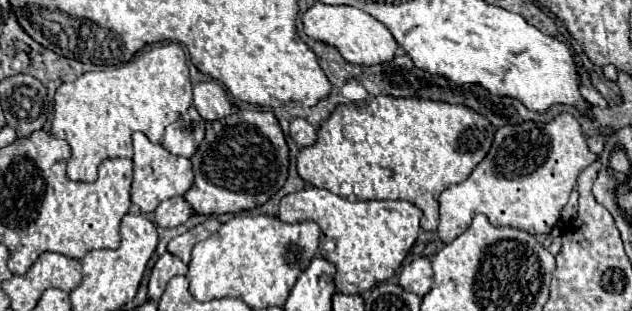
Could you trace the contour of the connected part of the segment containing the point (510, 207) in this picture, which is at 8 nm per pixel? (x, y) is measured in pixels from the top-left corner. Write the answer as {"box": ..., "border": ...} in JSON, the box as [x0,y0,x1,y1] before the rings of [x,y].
{"box":[439,112,597,242],"border":[[[561,112],[551,122],[523,122],[515,126],[503,126],[495,132],[493,146],[485,160],[471,172],[471,176],[461,182],[449,186],[439,202],[441,202],[441,222],[439,222],[439,236],[443,242],[455,240],[467,226],[471,224],[477,212],[483,212],[493,226],[513,226],[519,230],[527,230],[529,234],[549,234],[555,222],[561,216],[563,206],[569,200],[571,190],[577,186],[577,176],[597,160],[597,154],[589,150],[583,130],[573,114]]]}

